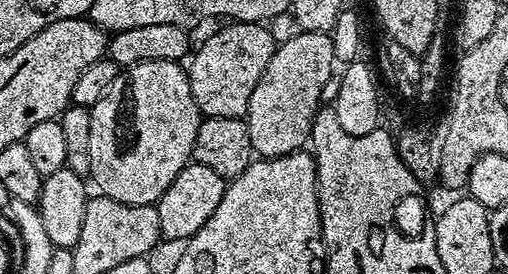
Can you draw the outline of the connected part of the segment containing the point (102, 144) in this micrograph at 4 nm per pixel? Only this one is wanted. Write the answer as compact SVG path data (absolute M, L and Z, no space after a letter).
M137 62L134 66L121 69L117 73L114 84L110 84L108 91L90 107L90 113L92 119L90 120L90 168L88 174L96 181L96 186L100 189L97 191L105 198L113 198L122 204L130 204L131 206L151 206L159 202L161 196L166 192L166 188L178 176L178 172L182 172L182 168L188 165L192 156L194 136L198 136L198 128L202 121L198 104L190 92L185 67L180 62Z

